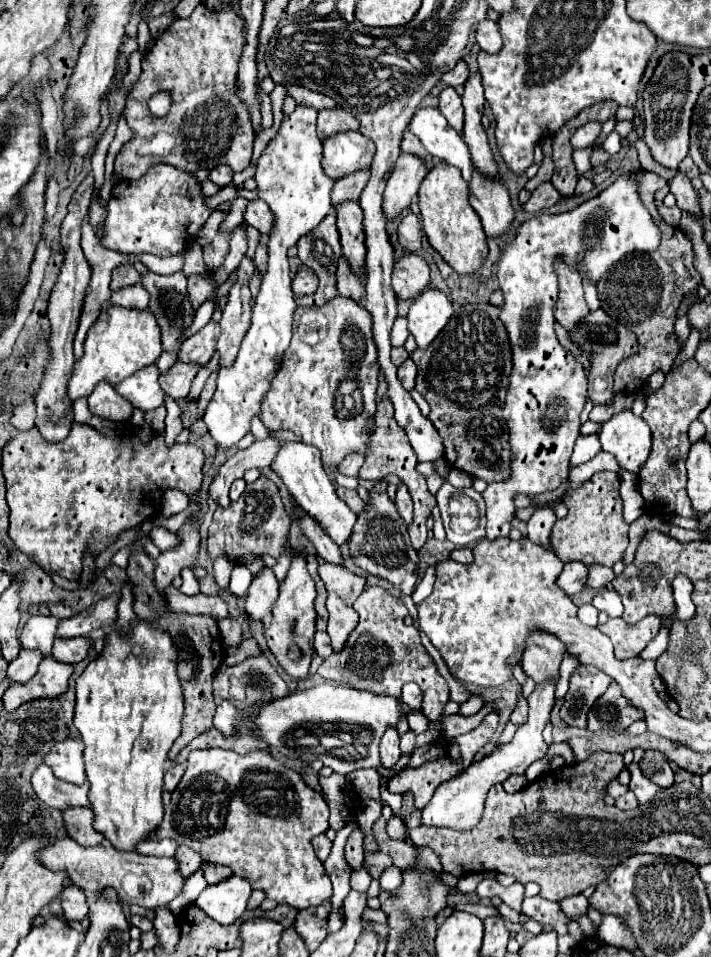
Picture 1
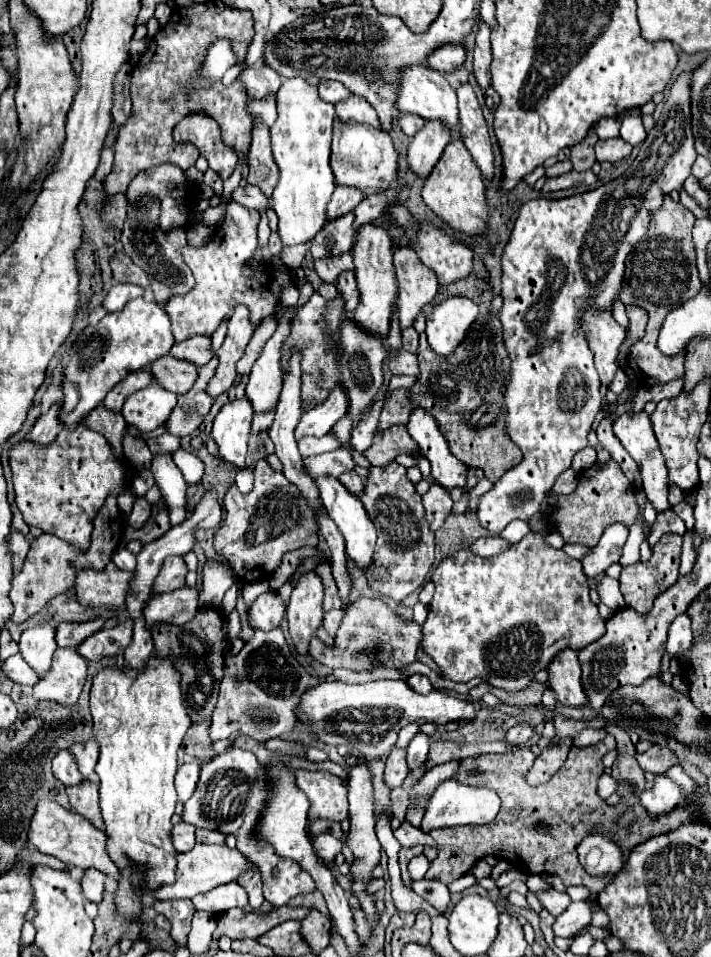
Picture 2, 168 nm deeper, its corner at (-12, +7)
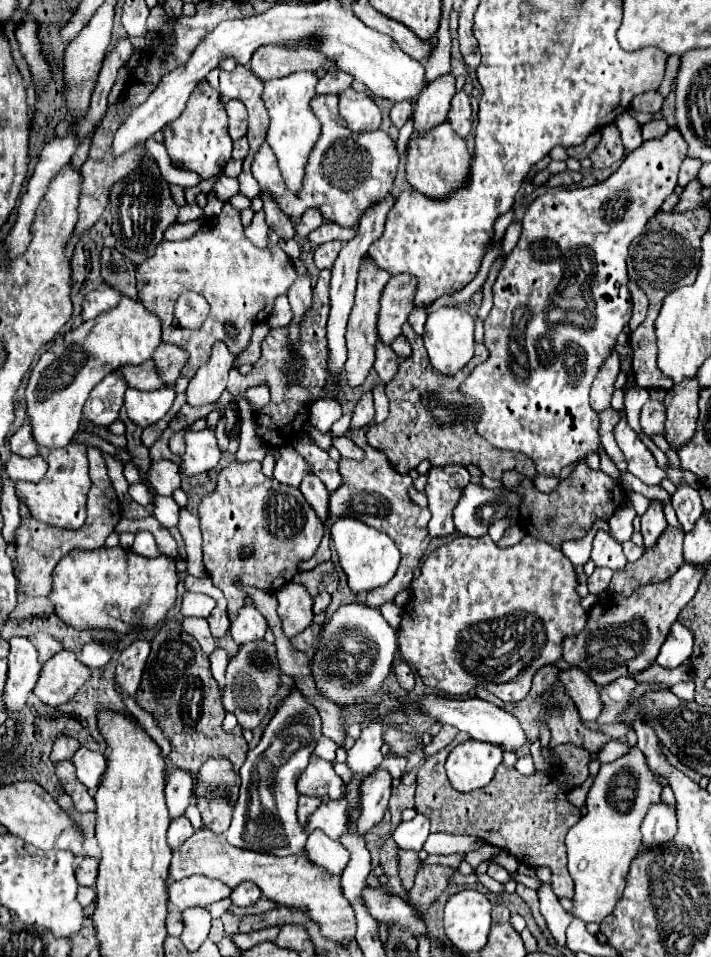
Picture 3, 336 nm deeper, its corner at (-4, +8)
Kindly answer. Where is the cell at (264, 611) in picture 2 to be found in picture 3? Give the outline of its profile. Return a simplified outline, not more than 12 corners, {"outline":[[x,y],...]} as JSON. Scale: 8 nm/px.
{"outline":[[245,606],[231,624],[241,646],[261,640],[267,620],[255,606]]}

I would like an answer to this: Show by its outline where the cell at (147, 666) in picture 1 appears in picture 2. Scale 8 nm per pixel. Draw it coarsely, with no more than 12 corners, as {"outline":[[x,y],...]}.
{"outline":[[103,667],[91,715],[117,909],[175,881],[181,673]]}

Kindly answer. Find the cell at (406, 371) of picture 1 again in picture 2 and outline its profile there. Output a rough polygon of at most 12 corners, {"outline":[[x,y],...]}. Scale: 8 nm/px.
{"outline":[[389,353],[393,375],[417,377],[417,355]]}

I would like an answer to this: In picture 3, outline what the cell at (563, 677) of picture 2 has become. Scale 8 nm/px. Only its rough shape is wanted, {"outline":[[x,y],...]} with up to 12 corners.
{"outline":[[581,668],[561,672],[583,722],[601,714],[599,686]]}

